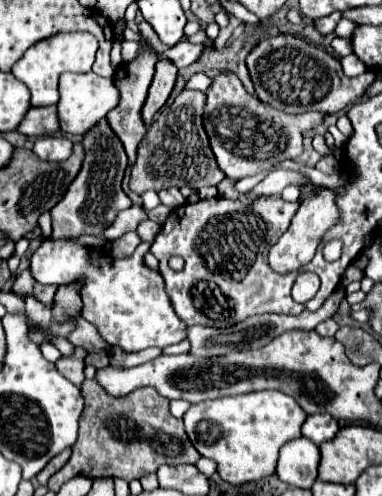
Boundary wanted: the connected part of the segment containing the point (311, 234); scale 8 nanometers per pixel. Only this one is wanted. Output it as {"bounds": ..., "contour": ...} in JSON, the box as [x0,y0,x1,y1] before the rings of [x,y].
{"bounds":[269,189,339,273],"contour":[[[321,189],[317,195],[307,197],[303,201],[303,205],[299,207],[297,215],[293,217],[293,223],[291,223],[289,231],[285,233],[285,237],[281,237],[273,245],[273,249],[269,251],[271,267],[277,273],[289,273],[289,271],[305,267],[313,259],[313,255],[315,255],[315,251],[317,251],[319,243],[321,243],[323,233],[337,221],[337,215],[339,213],[337,213],[337,205],[335,205],[335,193],[331,193],[329,189]]]}

